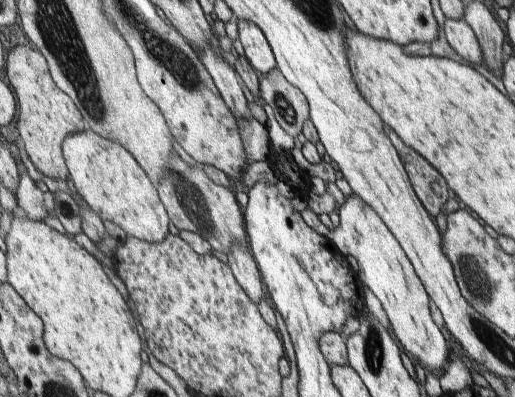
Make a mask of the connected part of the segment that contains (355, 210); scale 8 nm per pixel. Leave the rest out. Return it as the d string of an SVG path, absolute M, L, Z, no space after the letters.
M352 191L336 209L340 214L340 221L338 227L333 230L326 228L313 210L304 209L300 215L316 233L332 242L339 255L351 255L355 258L360 280L382 303L390 321L391 331L402 350L411 354L418 363L424 364L432 374L440 375L447 365L450 350L442 329L432 319L431 295L427 292L407 251L383 217L356 192Z

